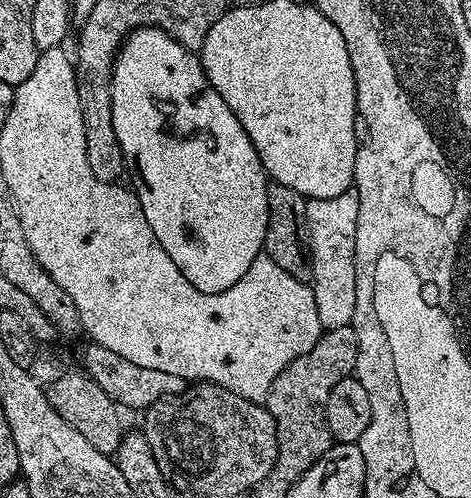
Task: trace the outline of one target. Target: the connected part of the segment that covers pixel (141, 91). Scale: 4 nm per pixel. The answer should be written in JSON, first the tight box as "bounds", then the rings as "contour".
{"bounds":[111,27,269,293],"contour":[[[144,27],[131,30],[126,41],[119,46],[118,53],[115,54],[115,66],[111,72],[111,110],[113,111],[113,131],[117,131],[117,143],[121,143],[123,164],[129,177],[131,173],[130,188],[137,195],[141,203],[141,211],[145,211],[145,219],[149,227],[153,227],[153,235],[157,235],[169,259],[177,263],[185,279],[189,279],[189,283],[193,283],[197,291],[220,293],[233,287],[233,283],[237,283],[237,279],[241,279],[241,275],[249,271],[249,263],[253,263],[253,259],[257,259],[263,253],[263,240],[269,219],[269,203],[267,202],[269,178],[245,127],[241,127],[237,115],[229,111],[229,103],[225,103],[225,99],[217,95],[213,83],[209,83],[203,70],[200,54],[196,50],[186,49],[180,41],[173,39],[164,29]]]}

